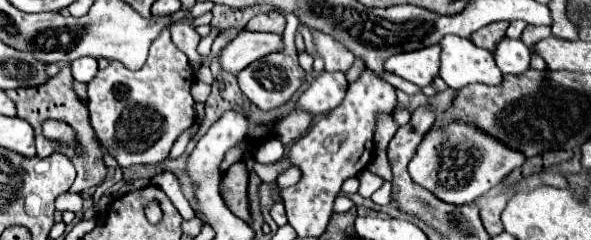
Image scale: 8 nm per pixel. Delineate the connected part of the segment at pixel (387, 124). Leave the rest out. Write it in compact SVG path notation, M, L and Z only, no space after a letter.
M378 115L376 119L376 127L374 127L374 141L376 141L376 147L378 149L386 149L390 139L394 137L398 125L394 121L392 115Z

